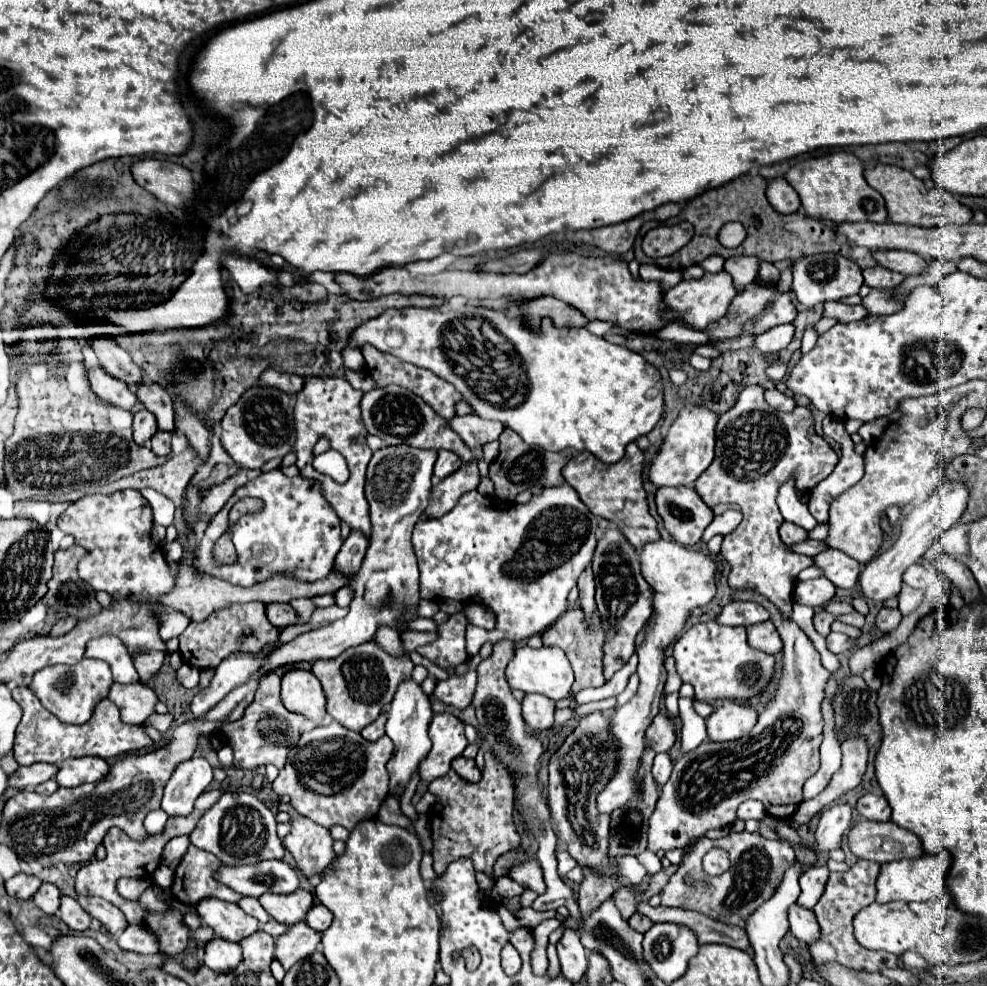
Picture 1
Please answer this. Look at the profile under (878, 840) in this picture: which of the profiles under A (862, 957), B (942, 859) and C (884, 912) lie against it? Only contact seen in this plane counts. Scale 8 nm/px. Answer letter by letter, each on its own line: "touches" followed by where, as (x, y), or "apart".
A: touches (869, 860)
B: touches (901, 858)
C: apart

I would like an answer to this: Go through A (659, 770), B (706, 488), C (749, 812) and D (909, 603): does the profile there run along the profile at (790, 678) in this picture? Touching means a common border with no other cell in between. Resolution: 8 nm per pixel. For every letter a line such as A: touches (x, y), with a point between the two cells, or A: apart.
A: touches (670, 773)
B: touches (766, 598)
C: touches (747, 800)
D: apart

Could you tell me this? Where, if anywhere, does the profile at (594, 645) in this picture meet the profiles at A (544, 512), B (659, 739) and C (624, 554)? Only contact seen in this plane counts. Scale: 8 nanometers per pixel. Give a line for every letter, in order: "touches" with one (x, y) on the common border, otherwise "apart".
A: touches (555, 620)
B: apart
C: touches (602, 650)

